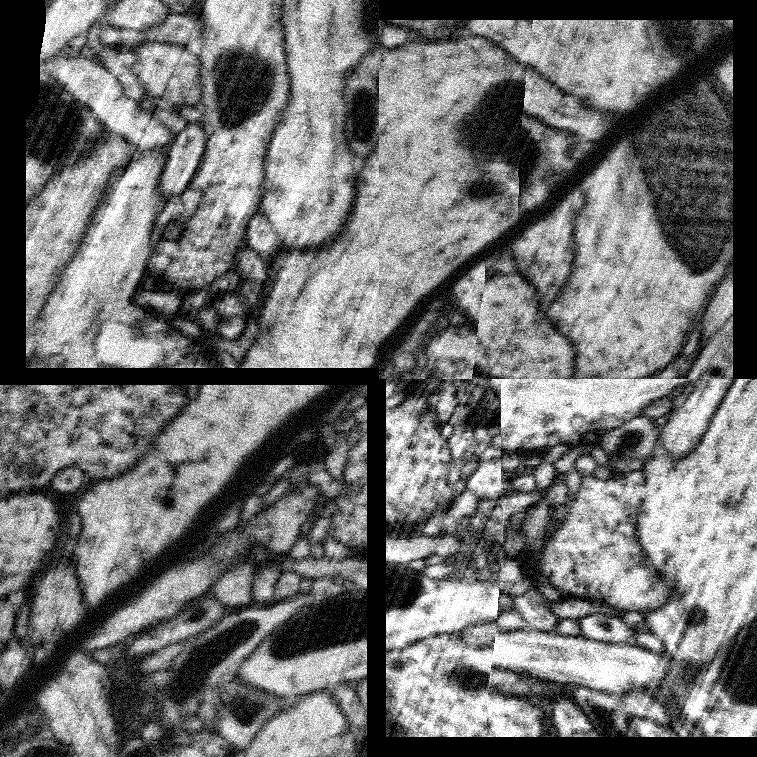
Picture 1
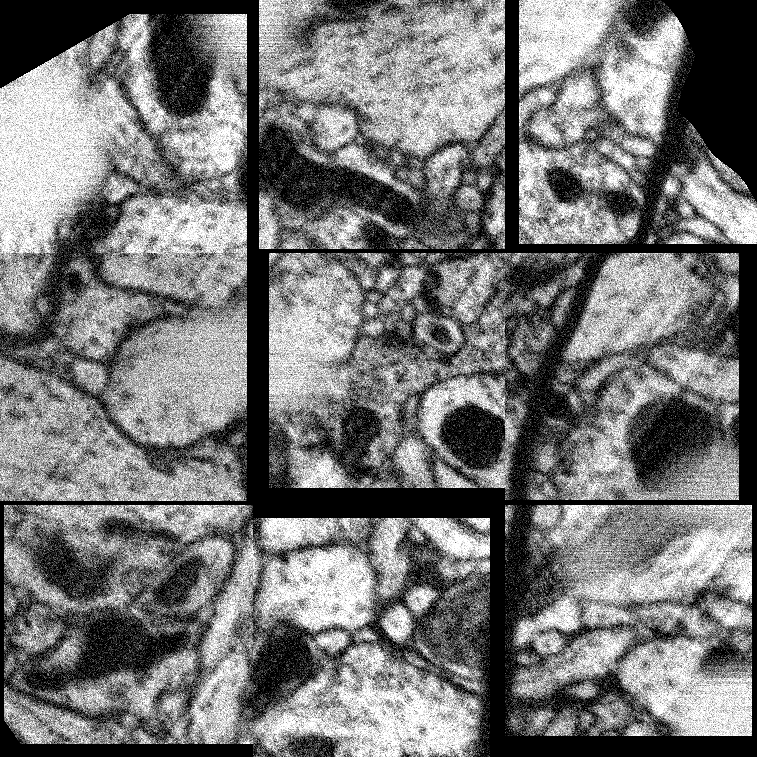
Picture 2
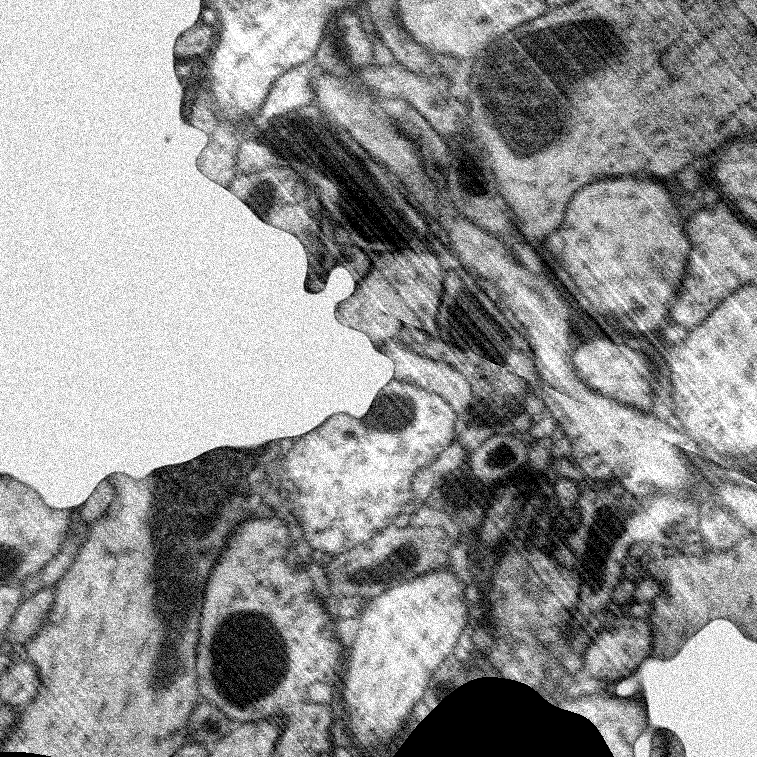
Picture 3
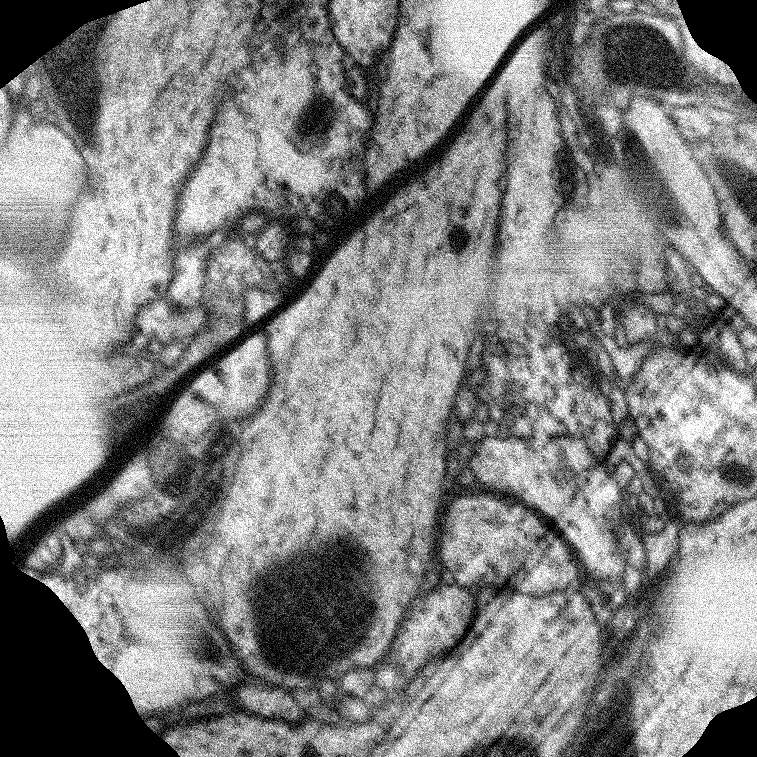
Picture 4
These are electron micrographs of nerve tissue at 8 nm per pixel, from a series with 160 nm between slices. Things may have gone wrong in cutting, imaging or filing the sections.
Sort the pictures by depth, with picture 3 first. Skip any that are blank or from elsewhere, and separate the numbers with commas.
3, 2, 1, 4

